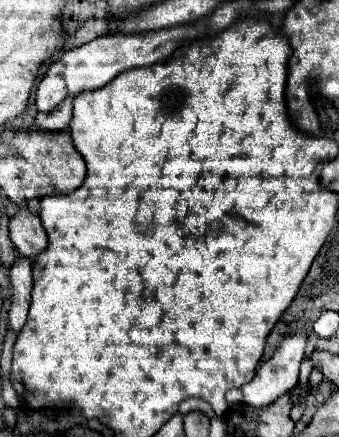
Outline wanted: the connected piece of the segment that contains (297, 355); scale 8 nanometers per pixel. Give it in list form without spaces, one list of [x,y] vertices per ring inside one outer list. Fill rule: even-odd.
[[[303,328],[301,332],[297,332],[293,336],[283,338],[283,342],[275,350],[275,354],[267,362],[263,362],[259,366],[255,378],[241,388],[243,402],[249,404],[249,406],[255,406],[255,408],[261,408],[263,404],[271,404],[273,400],[277,400],[277,396],[293,390],[297,386],[297,382],[299,382],[299,366],[301,366],[301,362],[305,358],[307,346],[309,346],[309,330],[307,328]]]

